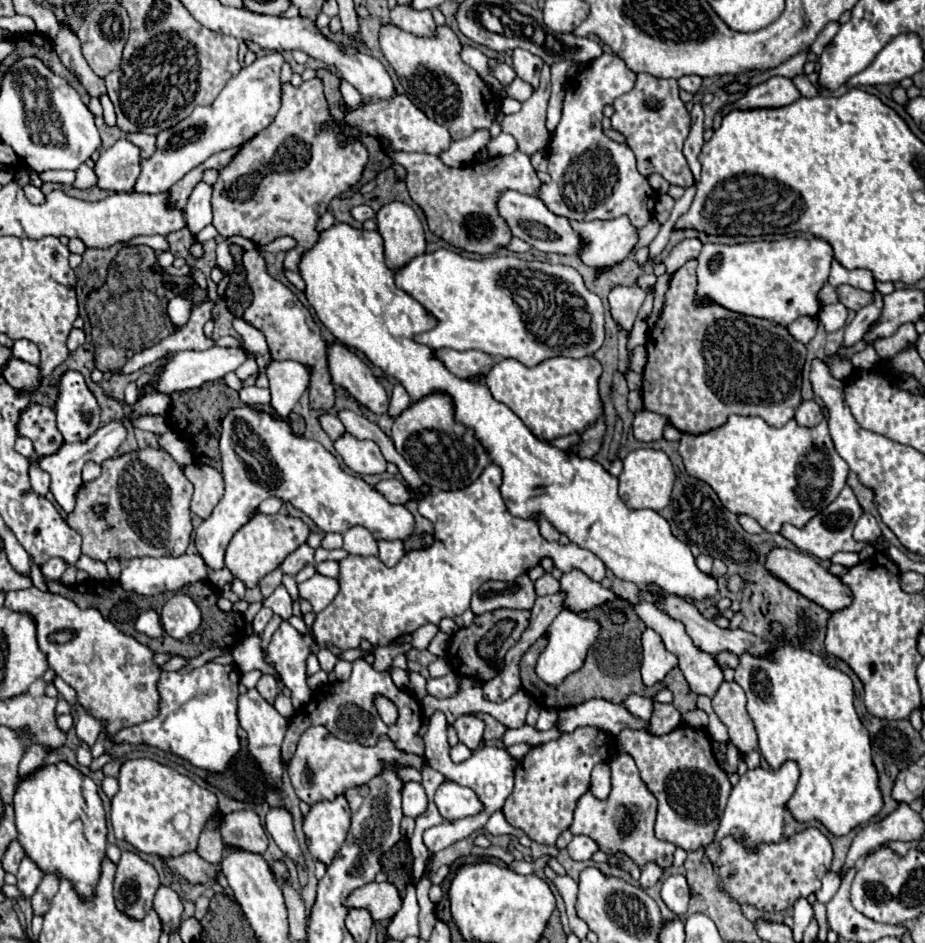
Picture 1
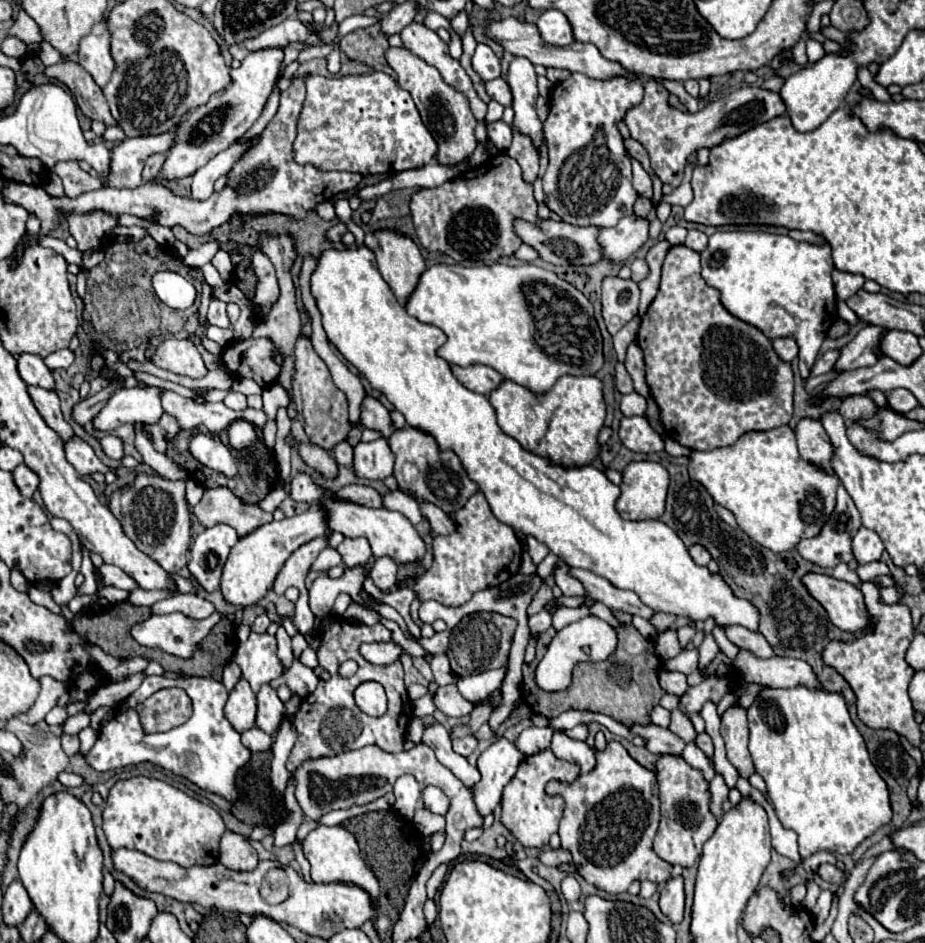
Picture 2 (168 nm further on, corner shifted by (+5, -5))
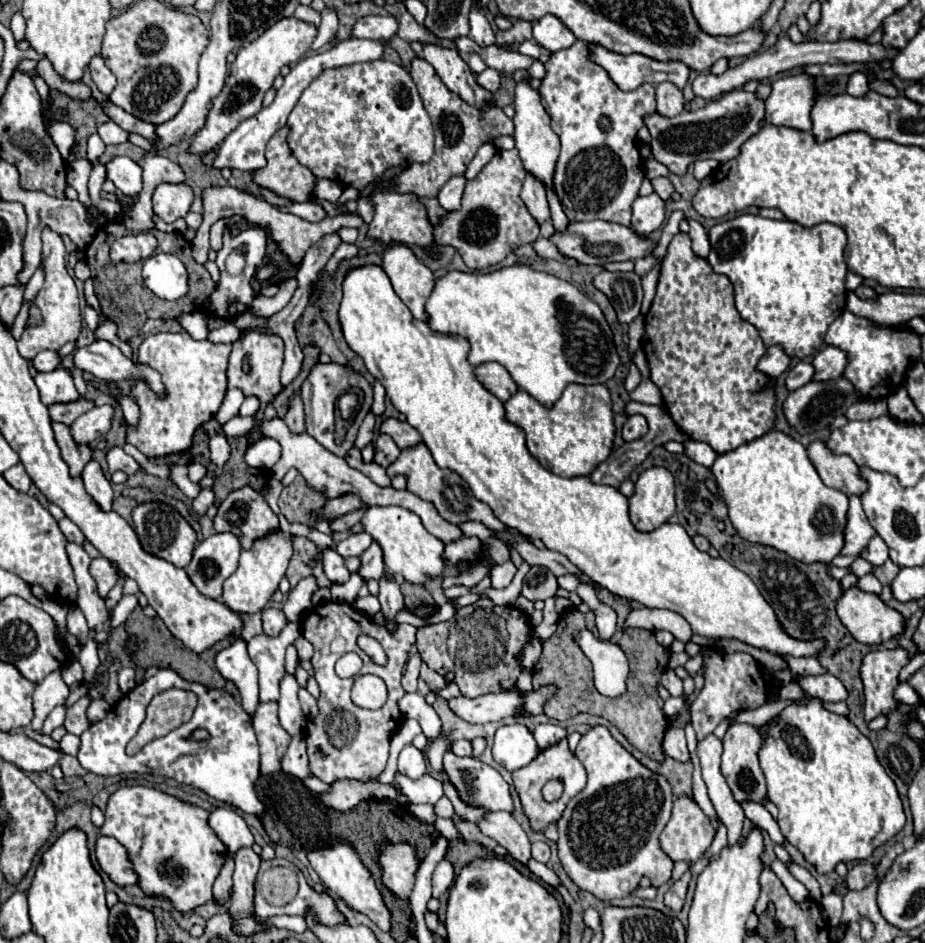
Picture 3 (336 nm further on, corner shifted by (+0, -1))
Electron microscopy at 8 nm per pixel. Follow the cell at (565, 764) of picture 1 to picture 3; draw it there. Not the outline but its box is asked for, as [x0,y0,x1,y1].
[512,739,586,833]

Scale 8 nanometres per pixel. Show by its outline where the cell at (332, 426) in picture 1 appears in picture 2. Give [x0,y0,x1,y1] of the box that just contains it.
[333,441,353,469]

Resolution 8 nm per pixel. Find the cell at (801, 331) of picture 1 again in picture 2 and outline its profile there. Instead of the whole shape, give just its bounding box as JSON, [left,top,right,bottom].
[773,337,799,363]

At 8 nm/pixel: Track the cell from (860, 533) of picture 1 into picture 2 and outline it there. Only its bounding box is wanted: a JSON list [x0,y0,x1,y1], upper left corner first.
[853,527,883,565]

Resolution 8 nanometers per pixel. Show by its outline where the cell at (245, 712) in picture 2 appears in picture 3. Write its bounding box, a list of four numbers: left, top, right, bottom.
[216,637,258,715]

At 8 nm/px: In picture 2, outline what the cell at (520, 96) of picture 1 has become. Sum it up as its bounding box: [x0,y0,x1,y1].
[485,77,511,105]

